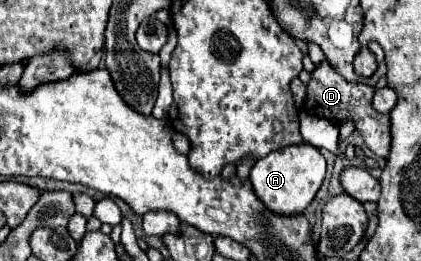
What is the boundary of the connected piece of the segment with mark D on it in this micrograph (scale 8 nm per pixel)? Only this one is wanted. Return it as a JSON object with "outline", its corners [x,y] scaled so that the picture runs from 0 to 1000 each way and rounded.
{"outline":[[[765,234],[751,249],[736,318],[727,326],[727,387],[722,425],[765,456],[779,456],[789,471],[817,471],[836,464],[855,525],[869,540],[879,579],[888,594],[917,602],[926,579],[926,448],[917,433],[898,433],[884,410],[884,364],[893,333],[860,326],[860,318],[827,318],[812,287],[803,287],[779,234]]]}

